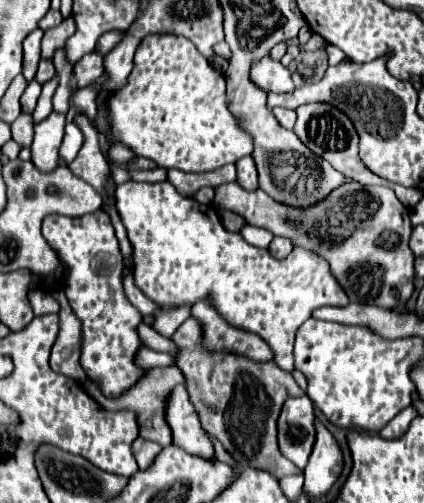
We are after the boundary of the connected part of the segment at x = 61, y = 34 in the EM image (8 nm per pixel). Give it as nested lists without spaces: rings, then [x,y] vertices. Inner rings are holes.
[[[72,16],[66,18],[60,26],[46,30],[42,38],[42,58],[52,60],[56,50],[64,50],[64,44],[68,36],[72,36],[72,32],[76,32],[76,22],[72,20]]]

